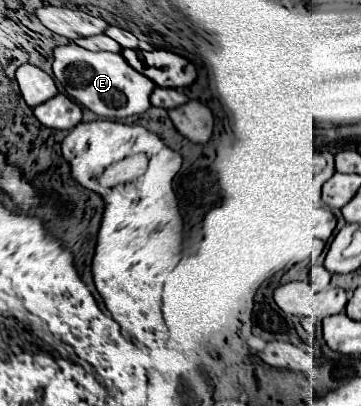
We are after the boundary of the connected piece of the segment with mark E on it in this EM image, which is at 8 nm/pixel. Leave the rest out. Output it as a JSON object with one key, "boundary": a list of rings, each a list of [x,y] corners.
{"boundary":[[[74,43],[58,45],[54,49],[52,77],[60,93],[100,117],[130,117],[146,111],[150,107],[148,95],[152,93],[152,87],[156,87],[148,77],[134,71],[120,53],[84,51]]]}

